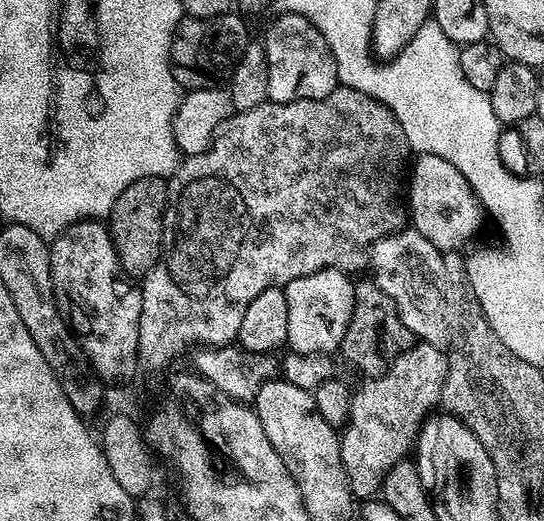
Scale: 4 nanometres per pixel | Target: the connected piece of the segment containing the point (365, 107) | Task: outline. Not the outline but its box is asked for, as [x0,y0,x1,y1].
[154,86,411,341]

